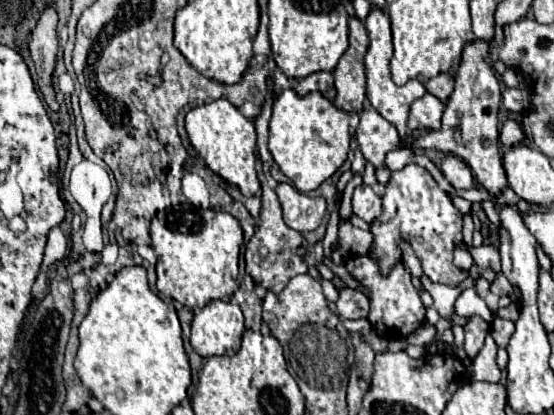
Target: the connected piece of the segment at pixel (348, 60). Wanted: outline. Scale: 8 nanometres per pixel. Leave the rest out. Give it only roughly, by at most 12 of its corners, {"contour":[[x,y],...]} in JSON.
{"contour":[[348,19],[350,47],[340,57],[334,105],[360,111],[366,101],[368,31]]}

